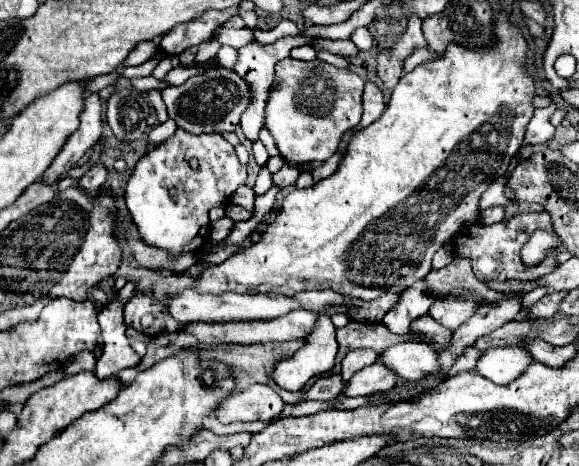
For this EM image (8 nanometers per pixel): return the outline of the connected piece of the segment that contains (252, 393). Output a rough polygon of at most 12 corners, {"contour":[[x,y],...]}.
{"contour":[[267,384],[233,392],[215,412],[219,422],[271,422],[285,408]]}

